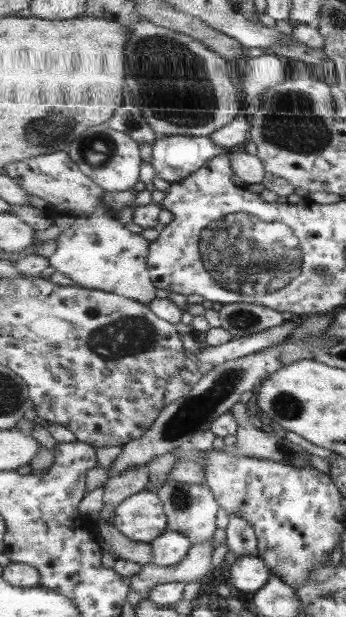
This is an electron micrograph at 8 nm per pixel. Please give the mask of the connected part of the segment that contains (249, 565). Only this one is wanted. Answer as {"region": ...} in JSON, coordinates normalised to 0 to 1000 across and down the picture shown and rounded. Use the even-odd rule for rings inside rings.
{"region":[[[705,900],[665,914],[665,942],[688,958],[743,959],[786,934],[775,914],[746,900]]]}

